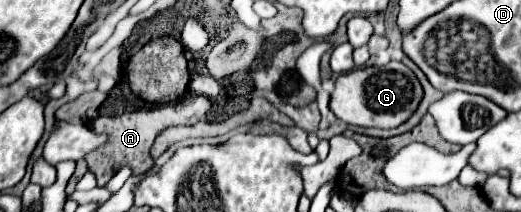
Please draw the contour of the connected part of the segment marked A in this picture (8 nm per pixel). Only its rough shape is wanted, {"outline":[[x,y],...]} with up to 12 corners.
{"outline":[[203,95],[86,123],[109,145],[85,161],[103,185],[117,167],[145,173],[151,145],[173,125],[195,125],[211,109]]}

